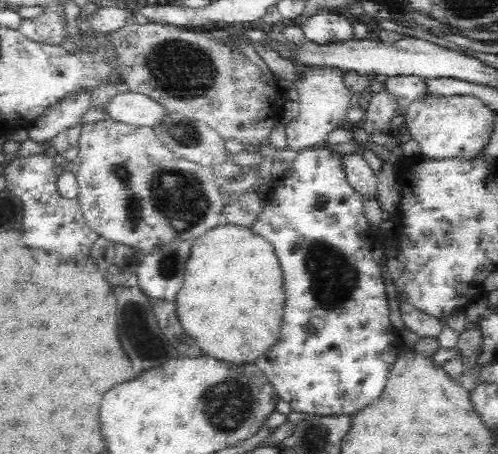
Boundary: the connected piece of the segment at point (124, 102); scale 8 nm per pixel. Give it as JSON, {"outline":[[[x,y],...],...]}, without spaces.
{"outline":[[[117,92],[106,104],[104,112],[112,120],[126,123],[137,128],[149,127],[154,129],[156,124],[160,124],[168,110],[160,101],[144,93],[137,92]]]}

